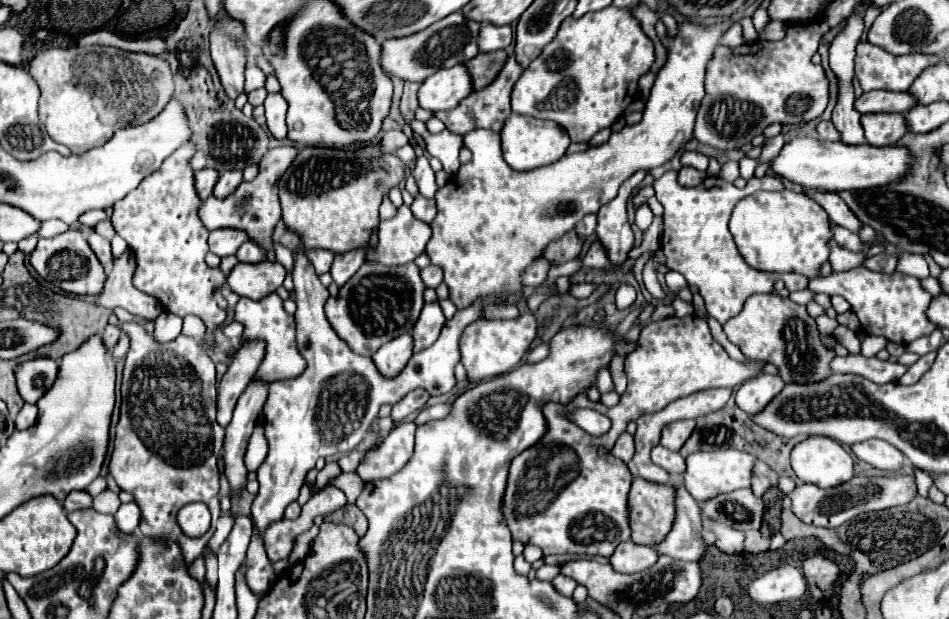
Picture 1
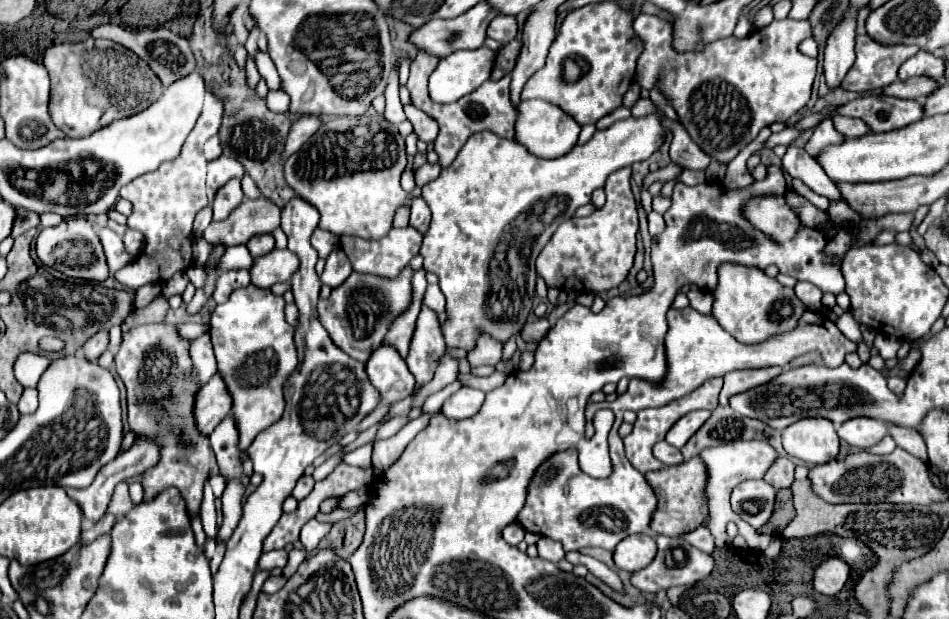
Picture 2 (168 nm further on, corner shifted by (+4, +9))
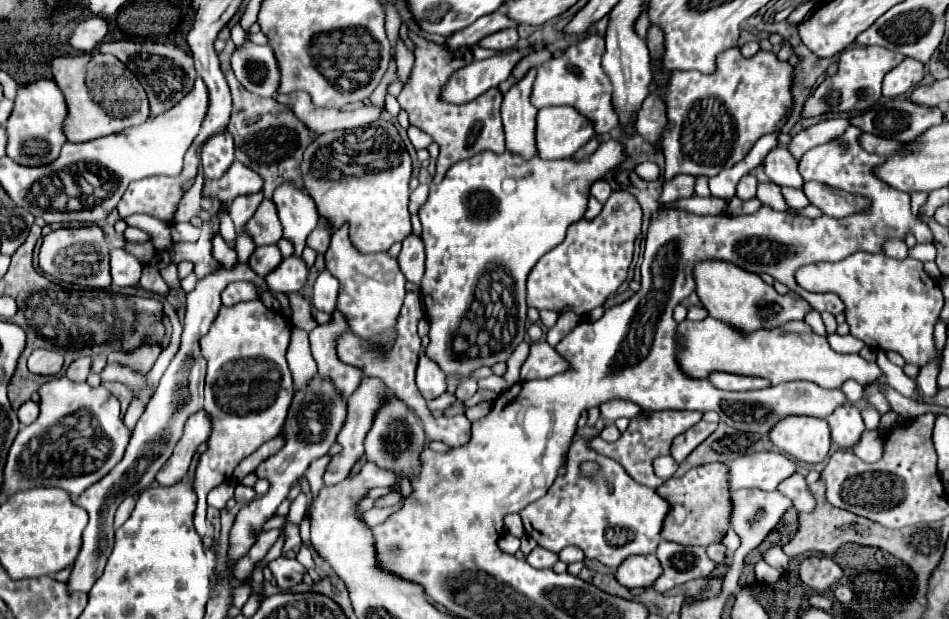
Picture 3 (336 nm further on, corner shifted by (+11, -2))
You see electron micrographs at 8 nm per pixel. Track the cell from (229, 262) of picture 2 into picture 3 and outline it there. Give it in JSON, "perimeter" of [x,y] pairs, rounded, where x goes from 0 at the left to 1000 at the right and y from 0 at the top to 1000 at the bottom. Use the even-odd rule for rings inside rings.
{"perimeter":[[[235,331],[235,347],[233,347],[233,383],[235,389],[239,393],[239,399],[248,399],[248,389],[250,389],[250,376],[248,376],[248,363],[243,357],[243,351],[239,347],[239,334]]]}

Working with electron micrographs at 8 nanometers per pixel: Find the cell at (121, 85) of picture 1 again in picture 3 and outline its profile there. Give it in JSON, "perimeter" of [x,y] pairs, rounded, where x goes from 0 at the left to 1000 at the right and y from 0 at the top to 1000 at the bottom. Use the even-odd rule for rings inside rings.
{"perimeter":[[[87,86],[79,92],[58,92],[54,99],[56,131],[68,153],[71,186],[66,215],[71,228],[85,231],[117,218],[132,205],[151,199],[157,189],[157,163],[146,128],[119,89]]]}

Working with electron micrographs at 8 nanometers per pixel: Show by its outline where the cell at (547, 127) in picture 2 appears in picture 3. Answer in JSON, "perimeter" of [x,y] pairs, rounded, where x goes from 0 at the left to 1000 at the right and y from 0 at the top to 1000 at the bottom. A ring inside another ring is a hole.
{"perimeter":[[[572,173],[566,179],[564,237],[568,257],[600,257],[625,218],[625,202],[602,173]]]}

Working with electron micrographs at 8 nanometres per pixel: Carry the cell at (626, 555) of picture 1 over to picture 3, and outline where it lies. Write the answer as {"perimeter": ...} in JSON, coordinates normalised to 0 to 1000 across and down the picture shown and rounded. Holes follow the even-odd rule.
{"perimeter":[[[663,897],[648,922],[648,935],[656,948],[684,948],[697,929],[690,897]]]}

